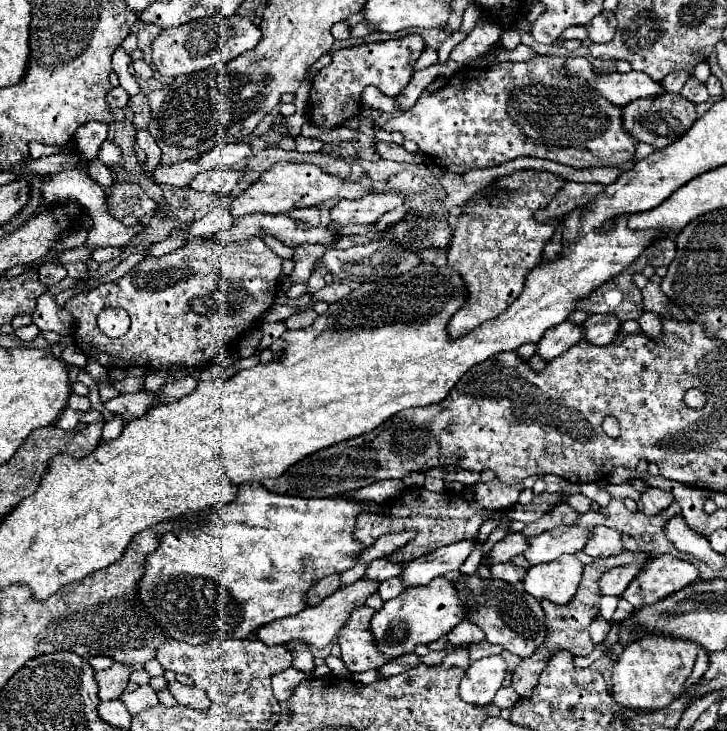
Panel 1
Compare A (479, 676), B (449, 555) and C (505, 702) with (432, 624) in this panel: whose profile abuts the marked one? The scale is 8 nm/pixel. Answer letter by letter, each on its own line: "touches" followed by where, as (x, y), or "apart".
A: apart
B: touches (430, 581)
C: apart

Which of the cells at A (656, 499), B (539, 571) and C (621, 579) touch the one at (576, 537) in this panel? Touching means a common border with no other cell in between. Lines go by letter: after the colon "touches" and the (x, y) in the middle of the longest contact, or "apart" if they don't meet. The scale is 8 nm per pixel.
A: apart
B: touches (554, 560)
C: apart

